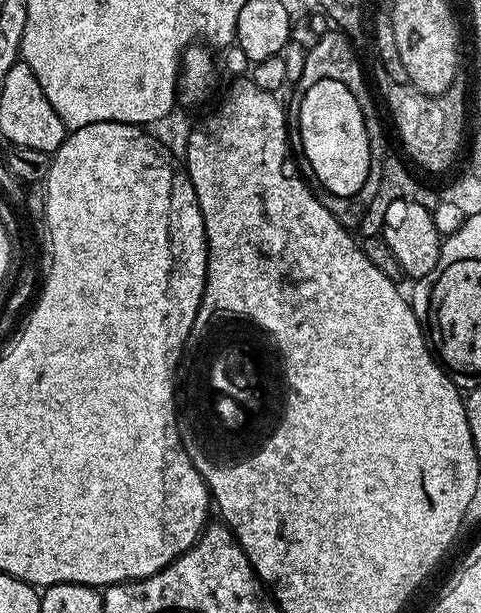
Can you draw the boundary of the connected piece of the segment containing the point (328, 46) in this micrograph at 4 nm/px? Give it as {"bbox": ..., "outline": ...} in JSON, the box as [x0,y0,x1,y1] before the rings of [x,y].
{"bbox":[284,29,388,231],"outline":[[[331,29],[332,31],[326,32],[320,36],[318,41],[309,49],[303,63],[300,75],[298,77],[299,90],[291,93],[289,99],[285,100],[284,108],[286,111],[286,128],[287,136],[291,142],[299,142],[301,137],[299,135],[299,115],[300,115],[300,103],[302,102],[302,91],[308,90],[316,82],[320,82],[325,78],[336,79],[337,82],[344,84],[344,87],[348,87],[348,91],[351,91],[352,95],[356,98],[356,103],[359,104],[361,114],[364,115],[365,131],[368,132],[369,139],[369,175],[365,180],[364,185],[360,191],[354,196],[338,196],[332,195],[326,188],[320,186],[318,189],[312,189],[313,194],[317,197],[317,202],[322,207],[327,207],[328,211],[332,212],[332,215],[336,220],[351,231],[357,230],[359,225],[369,208],[370,203],[374,201],[374,197],[378,192],[380,186],[381,171],[383,169],[383,163],[388,156],[388,141],[386,139],[386,133],[384,131],[384,125],[382,123],[381,110],[377,109],[376,103],[370,93],[370,89],[366,83],[366,77],[362,69],[362,65],[358,59],[358,55],[353,47],[355,45],[353,40],[346,36],[341,30]]]}

